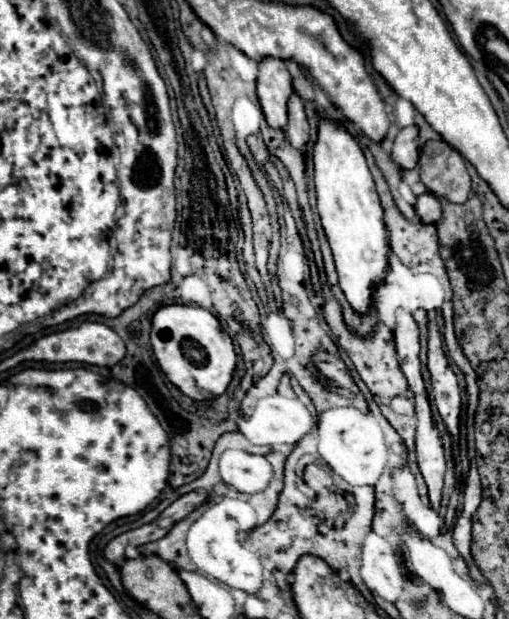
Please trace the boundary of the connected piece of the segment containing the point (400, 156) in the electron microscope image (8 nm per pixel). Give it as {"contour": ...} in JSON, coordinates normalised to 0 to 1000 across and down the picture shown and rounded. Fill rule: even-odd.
{"contour":[[[806,202],[794,205],[770,237],[770,257],[790,270],[790,273],[813,273],[821,263],[821,205]]]}

